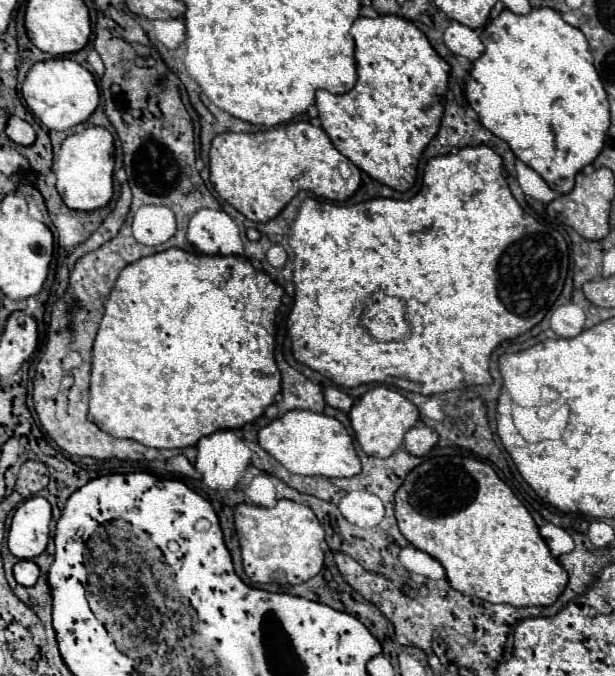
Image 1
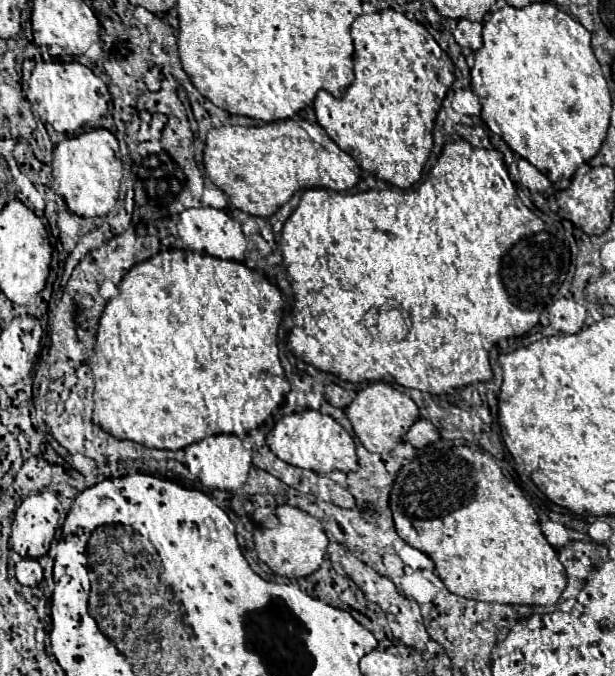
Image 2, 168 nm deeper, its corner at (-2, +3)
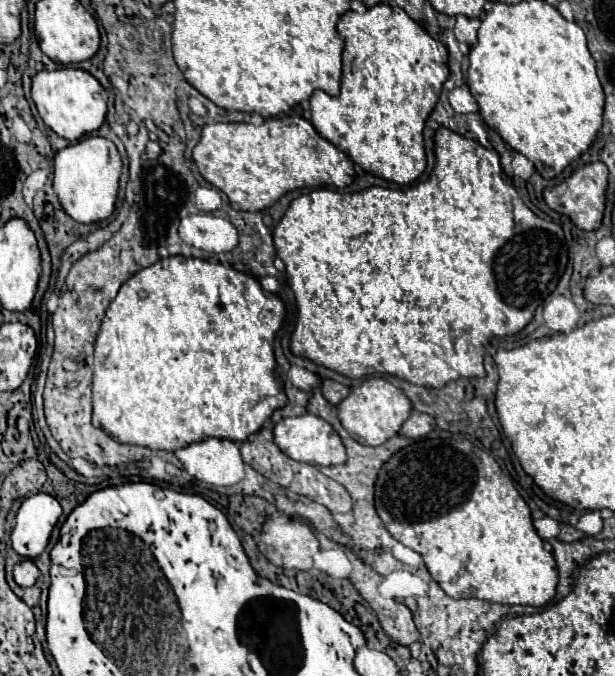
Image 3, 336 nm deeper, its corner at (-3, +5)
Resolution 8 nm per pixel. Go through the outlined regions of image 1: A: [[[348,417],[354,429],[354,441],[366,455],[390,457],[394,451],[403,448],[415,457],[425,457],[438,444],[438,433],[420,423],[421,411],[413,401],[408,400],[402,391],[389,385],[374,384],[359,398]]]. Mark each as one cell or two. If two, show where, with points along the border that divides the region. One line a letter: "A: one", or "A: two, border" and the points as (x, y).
A: two, border (420, 423), (413, 426), (404, 435), (403, 447)

